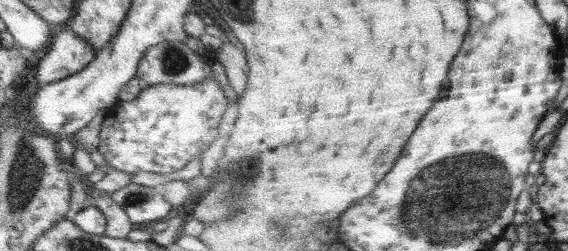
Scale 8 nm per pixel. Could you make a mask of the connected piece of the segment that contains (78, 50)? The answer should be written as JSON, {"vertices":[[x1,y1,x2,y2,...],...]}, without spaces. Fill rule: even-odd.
{"vertices":[[75,31,57,32,47,47,47,54,37,58,39,64,35,64,32,71,37,82,44,85,78,73,95,55,93,45,75,34]]}

